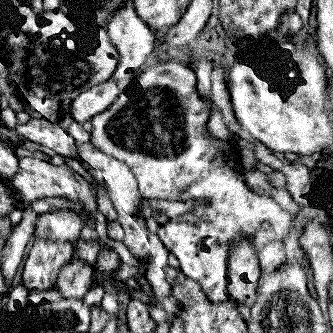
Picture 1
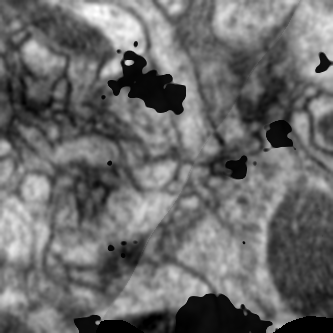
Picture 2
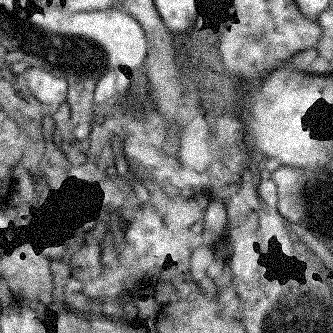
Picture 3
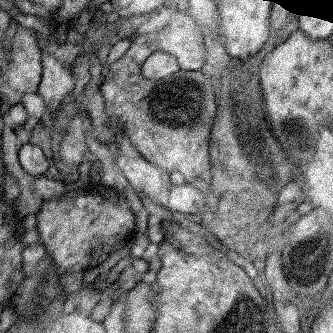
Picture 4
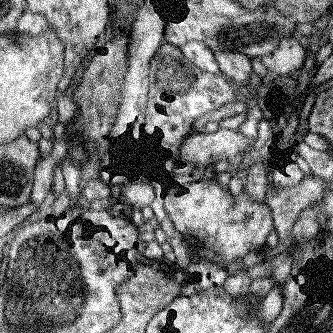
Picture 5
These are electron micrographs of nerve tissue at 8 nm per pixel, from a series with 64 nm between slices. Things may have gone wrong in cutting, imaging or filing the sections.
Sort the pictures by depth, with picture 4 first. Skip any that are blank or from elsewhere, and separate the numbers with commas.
4, 5, 2, 3, 1

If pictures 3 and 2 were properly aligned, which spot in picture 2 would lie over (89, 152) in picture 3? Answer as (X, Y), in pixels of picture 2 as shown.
(66, 110)

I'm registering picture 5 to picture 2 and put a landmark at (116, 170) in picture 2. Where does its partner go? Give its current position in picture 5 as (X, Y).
(207, 161)

